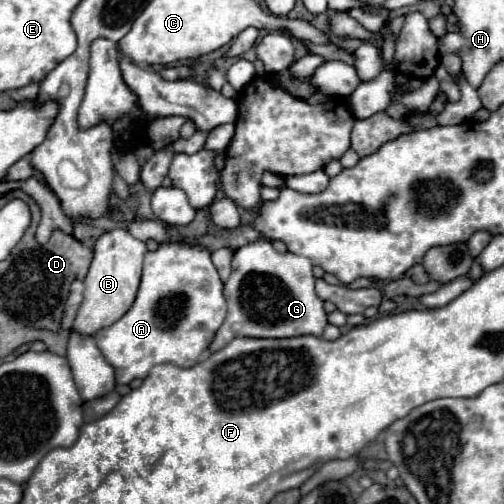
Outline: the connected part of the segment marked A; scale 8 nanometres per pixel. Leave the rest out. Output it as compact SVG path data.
M186 240L162 242L158 250L146 252L136 302L118 322L94 334L104 358L116 370L118 384L146 378L150 366L162 362L194 366L204 356L226 318L222 280L210 256L212 252L206 246Z

